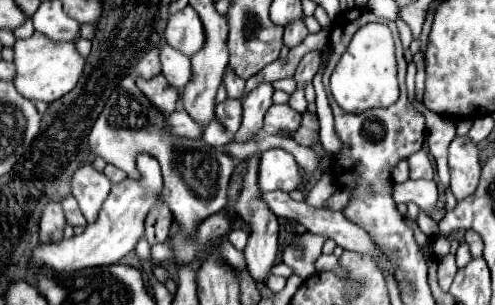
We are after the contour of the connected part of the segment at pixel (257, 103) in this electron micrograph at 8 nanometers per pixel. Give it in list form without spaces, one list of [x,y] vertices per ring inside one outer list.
[[[261,83],[241,101],[243,103],[243,123],[233,137],[237,143],[251,141],[261,133],[263,117],[267,109],[271,107],[271,95],[273,95],[273,87],[269,83]]]

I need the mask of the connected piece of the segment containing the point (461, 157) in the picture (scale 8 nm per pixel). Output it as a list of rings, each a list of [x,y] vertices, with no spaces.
[[[455,137],[449,145],[449,173],[451,173],[451,191],[457,199],[471,195],[479,181],[479,149],[467,137]]]

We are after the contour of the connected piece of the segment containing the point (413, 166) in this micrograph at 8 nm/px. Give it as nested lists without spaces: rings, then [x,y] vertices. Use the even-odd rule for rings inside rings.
[[[423,149],[417,151],[415,155],[411,155],[407,161],[409,161],[411,179],[433,179],[433,163]]]

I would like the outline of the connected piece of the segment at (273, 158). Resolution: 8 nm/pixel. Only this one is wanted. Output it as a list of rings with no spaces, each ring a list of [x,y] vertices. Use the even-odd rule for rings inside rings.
[[[267,149],[259,157],[259,189],[261,191],[293,191],[301,187],[299,165],[285,149]]]

